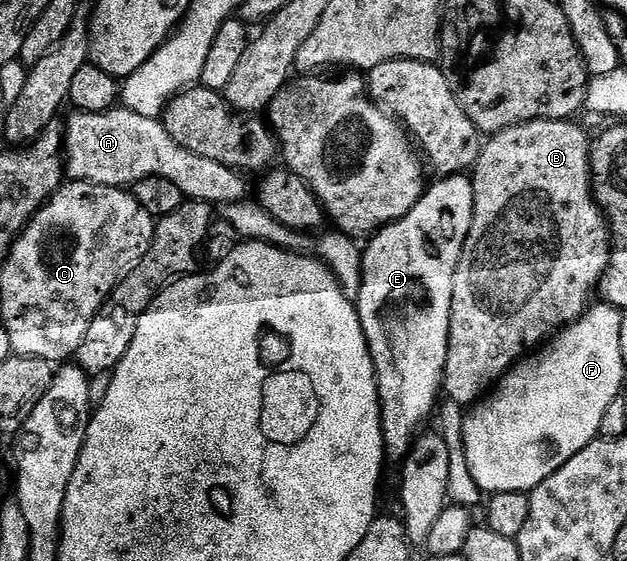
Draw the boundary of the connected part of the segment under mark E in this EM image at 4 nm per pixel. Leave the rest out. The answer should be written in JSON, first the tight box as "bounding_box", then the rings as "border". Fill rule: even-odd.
{"bounding_box":[356,175,474,462],"border":[[[469,175],[444,176],[435,181],[423,192],[420,202],[412,206],[409,214],[369,237],[367,244],[370,245],[365,245],[362,254],[362,285],[356,297],[356,307],[378,379],[386,454],[395,462],[405,460],[423,431],[422,423],[433,412],[435,415],[443,391],[442,376],[446,372],[452,314],[452,286],[474,217],[474,181]]]}

